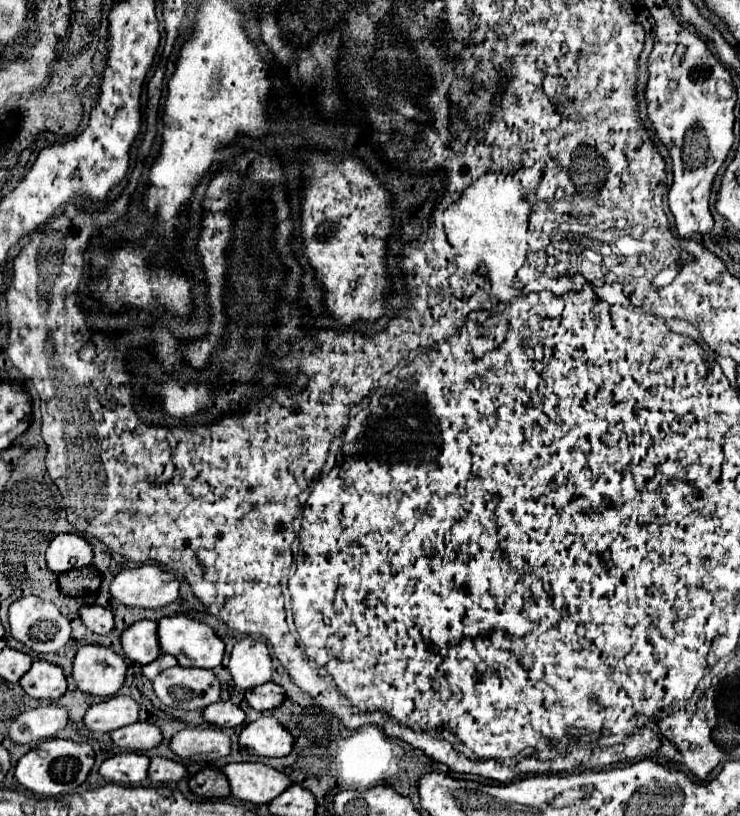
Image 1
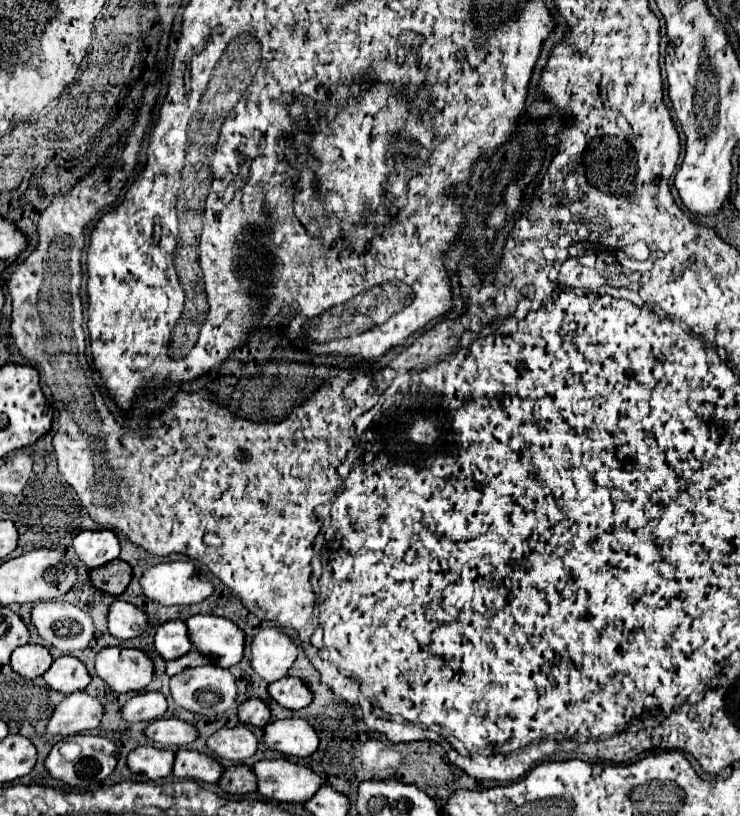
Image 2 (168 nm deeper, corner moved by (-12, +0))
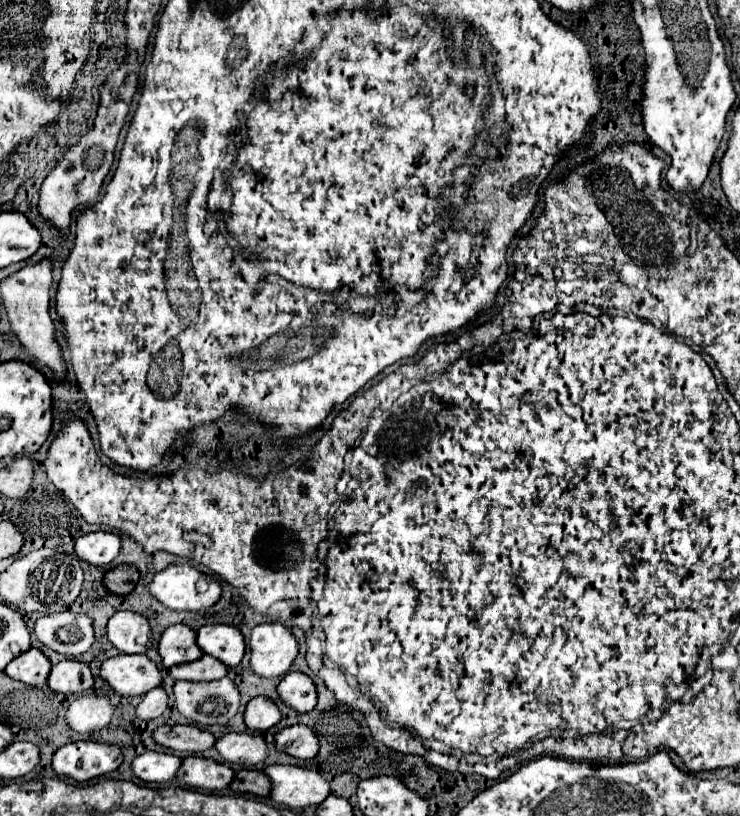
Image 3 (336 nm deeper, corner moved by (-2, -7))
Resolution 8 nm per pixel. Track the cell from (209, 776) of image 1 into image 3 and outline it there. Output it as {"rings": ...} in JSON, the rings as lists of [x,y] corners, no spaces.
{"rings":[[[240,770],[230,784],[234,794],[254,794],[254,796],[268,796],[272,788],[270,778],[260,770]]]}

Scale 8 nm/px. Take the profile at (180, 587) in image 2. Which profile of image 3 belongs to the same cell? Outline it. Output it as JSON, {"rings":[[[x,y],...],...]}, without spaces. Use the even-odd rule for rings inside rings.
{"rings":[[[190,564],[168,566],[166,570],[158,572],[150,584],[150,592],[172,610],[204,610],[214,606],[222,596],[222,586],[202,574],[198,568]],[[204,578],[208,590],[200,594],[196,590],[196,582]]]}

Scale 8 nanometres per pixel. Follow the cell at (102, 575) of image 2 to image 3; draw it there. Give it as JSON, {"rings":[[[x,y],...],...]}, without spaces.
{"rings":[[[118,564],[112,570],[106,572],[104,582],[110,592],[114,594],[130,594],[140,580],[140,572],[136,566],[130,564]]]}

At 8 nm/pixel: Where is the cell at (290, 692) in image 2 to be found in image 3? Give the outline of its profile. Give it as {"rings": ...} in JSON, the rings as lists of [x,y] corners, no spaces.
{"rings":[[[288,672],[278,684],[280,698],[296,712],[310,712],[316,706],[316,686],[304,672]]]}

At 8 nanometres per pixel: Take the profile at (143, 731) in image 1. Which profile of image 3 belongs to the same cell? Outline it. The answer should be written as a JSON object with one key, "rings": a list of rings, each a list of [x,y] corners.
{"rings":[[[160,726],[154,730],[154,740],[172,752],[200,754],[216,744],[216,736],[196,726]]]}

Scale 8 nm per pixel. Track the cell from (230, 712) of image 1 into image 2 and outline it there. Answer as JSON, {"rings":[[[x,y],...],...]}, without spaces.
{"rings":[[[248,699],[238,707],[238,719],[244,725],[264,727],[270,721],[270,709],[260,699]]]}

